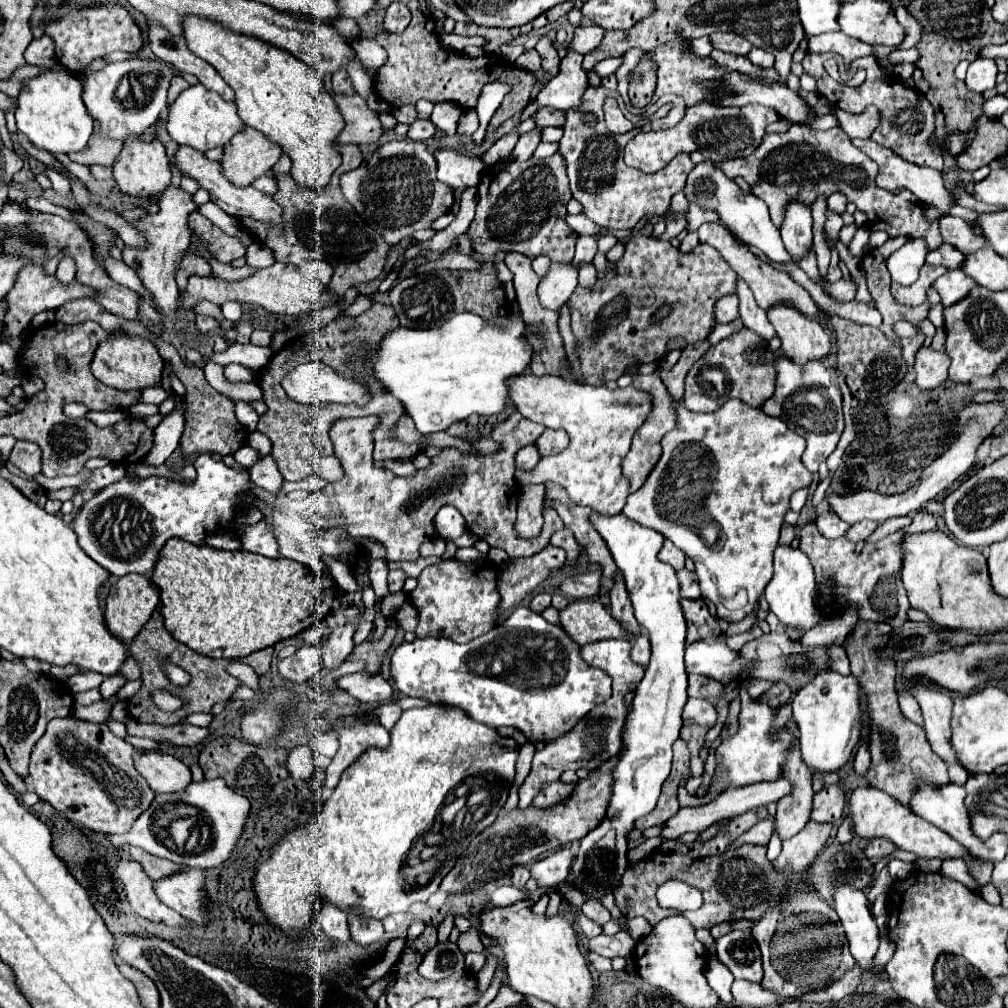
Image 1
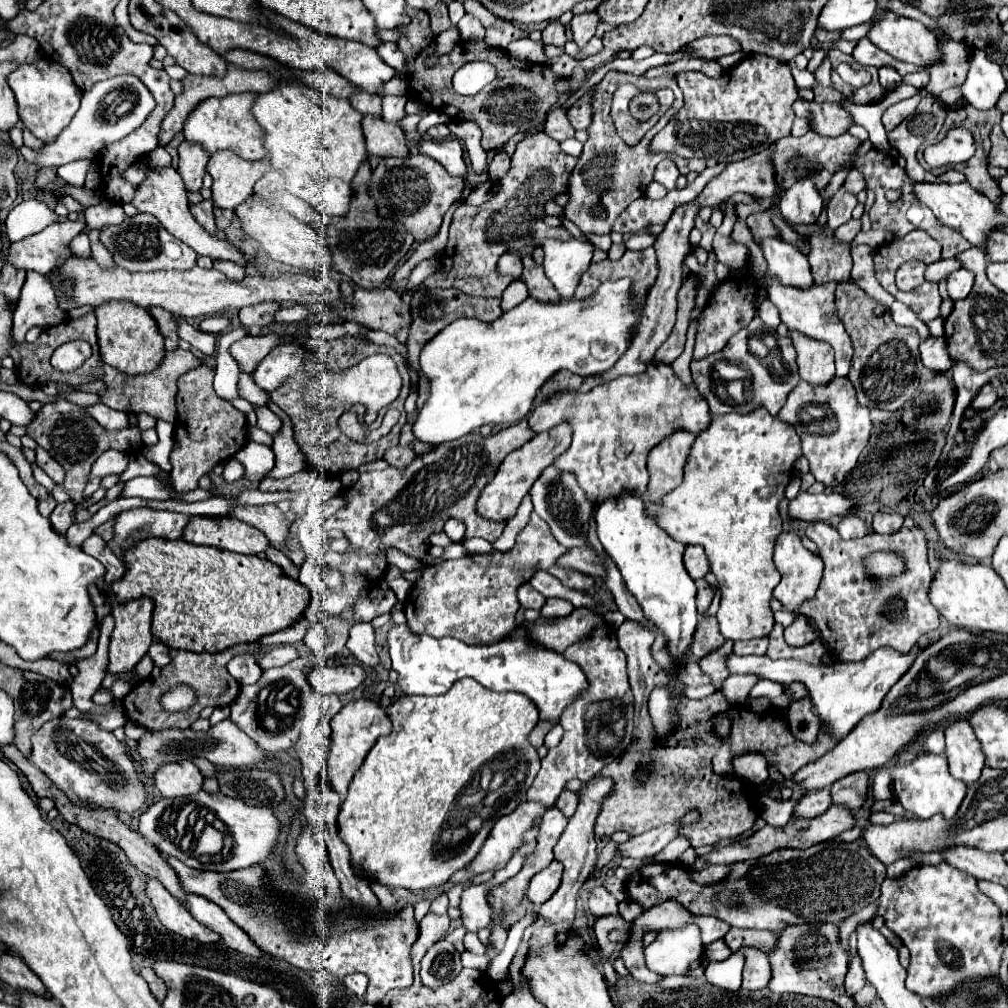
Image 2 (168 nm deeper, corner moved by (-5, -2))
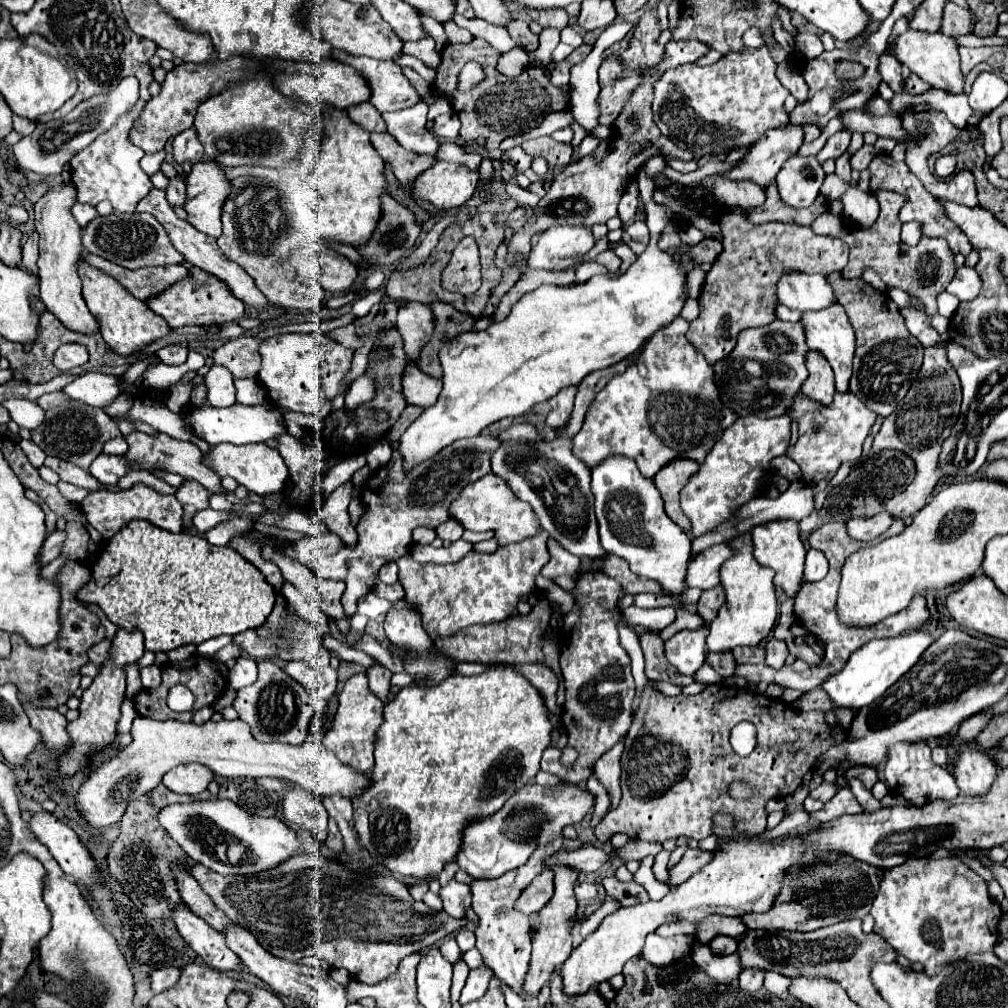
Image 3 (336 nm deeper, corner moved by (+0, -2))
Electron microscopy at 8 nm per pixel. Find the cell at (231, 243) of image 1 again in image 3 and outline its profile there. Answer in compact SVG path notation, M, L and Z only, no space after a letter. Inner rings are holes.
M169 179L169 185L165 189L165 197L171 205L179 205L183 207L185 205L185 181L183 179Z

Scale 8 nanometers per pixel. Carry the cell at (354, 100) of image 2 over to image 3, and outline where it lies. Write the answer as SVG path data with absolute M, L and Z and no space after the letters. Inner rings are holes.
M359 103L353 109L347 109L349 119L353 119L353 123L361 125L365 131L369 133L385 133L385 121L381 117L381 113L371 105L371 103Z

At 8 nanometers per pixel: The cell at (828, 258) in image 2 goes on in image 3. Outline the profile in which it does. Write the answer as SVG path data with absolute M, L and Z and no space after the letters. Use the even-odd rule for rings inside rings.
M881 189L881 191L877 191L877 199L881 201L881 215L879 215L877 223L869 229L855 227L847 219L841 219L841 227L811 227L811 229L821 235L839 237L851 247L849 265L843 269L843 277L857 279L857 277L861 277L865 267L871 267L879 273L883 283L887 283L889 287L899 287L899 289L907 291L909 295L917 297L923 303L925 311L929 315L935 315L937 313L937 295L947 289L953 275L957 273L953 251L941 237L923 237L917 247L907 247L899 235L901 221L897 217L897 213L901 209L901 195Z

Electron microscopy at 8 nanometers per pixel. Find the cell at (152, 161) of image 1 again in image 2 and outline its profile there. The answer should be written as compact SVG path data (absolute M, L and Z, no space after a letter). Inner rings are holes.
M164 167L164 171L148 171L146 179L136 187L136 195L130 201L140 213L150 213L154 215L174 237L178 237L180 241L184 241L186 245L190 245L198 255L208 255L210 259L230 259L236 263L246 263L246 259L242 257L240 251L236 251L232 245L228 245L226 241L212 237L208 231L202 229L202 225L198 225L198 221L190 215L190 207L188 207L188 197L186 197L186 187L182 183L182 177L178 175L176 169L172 167Z

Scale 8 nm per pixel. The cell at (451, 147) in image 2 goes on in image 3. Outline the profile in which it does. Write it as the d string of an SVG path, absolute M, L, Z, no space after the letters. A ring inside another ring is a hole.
M419 101L417 105L395 111L395 113L383 113L383 119L387 123L389 135L393 135L399 145L403 145L409 151L417 151L421 155L437 155L437 139L427 129L427 111L429 107Z

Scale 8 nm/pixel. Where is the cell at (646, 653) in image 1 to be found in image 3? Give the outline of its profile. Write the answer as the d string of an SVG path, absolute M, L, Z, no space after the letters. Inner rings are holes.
M707 627L695 631L679 631L671 639L665 641L665 657L673 667L677 667L683 675L695 675L695 671L705 663L707 645L705 639L709 635Z

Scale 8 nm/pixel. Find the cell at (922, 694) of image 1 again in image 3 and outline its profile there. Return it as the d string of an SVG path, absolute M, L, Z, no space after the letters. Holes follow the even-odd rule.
M965 745L955 757L953 777L963 795L983 795L997 777L997 765L975 745Z

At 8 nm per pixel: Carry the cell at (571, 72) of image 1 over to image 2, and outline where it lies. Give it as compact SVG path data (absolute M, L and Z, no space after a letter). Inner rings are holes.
M596 11L592 13L582 13L582 15L574 15L572 21L570 21L570 29L572 29L572 35L574 35L574 43L584 49L586 43L594 37L596 33L596 25L598 25L598 15Z

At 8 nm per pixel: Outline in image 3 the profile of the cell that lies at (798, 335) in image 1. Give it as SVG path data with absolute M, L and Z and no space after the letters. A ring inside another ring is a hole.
M809 351L807 369L809 369L809 379L803 383L801 393L817 403L825 403L825 405L833 403L835 381L833 381L833 369L829 367L829 361L821 353Z

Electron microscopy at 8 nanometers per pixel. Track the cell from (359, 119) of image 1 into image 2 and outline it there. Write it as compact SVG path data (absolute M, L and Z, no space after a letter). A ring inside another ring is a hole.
M380 115L362 117L362 133L370 155L402 157L408 155L408 141L396 123L386 123Z

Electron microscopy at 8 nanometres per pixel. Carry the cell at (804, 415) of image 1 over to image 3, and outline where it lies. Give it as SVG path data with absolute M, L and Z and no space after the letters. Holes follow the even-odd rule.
M835 393L835 401L829 407L815 403L805 395L797 395L789 415L799 421L799 439L787 449L787 457L801 467L801 479L809 485L817 485L821 481L829 483L843 463L857 461L863 453L863 441L877 419L877 415L853 393Z

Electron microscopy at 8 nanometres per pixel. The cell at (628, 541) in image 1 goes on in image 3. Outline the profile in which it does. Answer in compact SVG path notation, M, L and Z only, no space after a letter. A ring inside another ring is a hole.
M611 455L591 469L591 491L595 495L603 549L625 559L633 573L659 581L667 593L679 597L687 589L685 577L691 559L691 539L665 515L663 499L653 479L645 479L633 459Z

